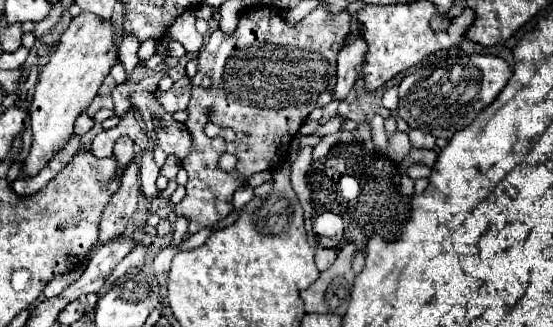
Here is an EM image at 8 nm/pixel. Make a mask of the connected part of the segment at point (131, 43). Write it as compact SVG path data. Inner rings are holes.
M133 33L123 35L123 41L119 45L119 55L121 55L121 63L127 69L127 75L133 73L133 61L139 61L137 49L139 49L139 39Z

